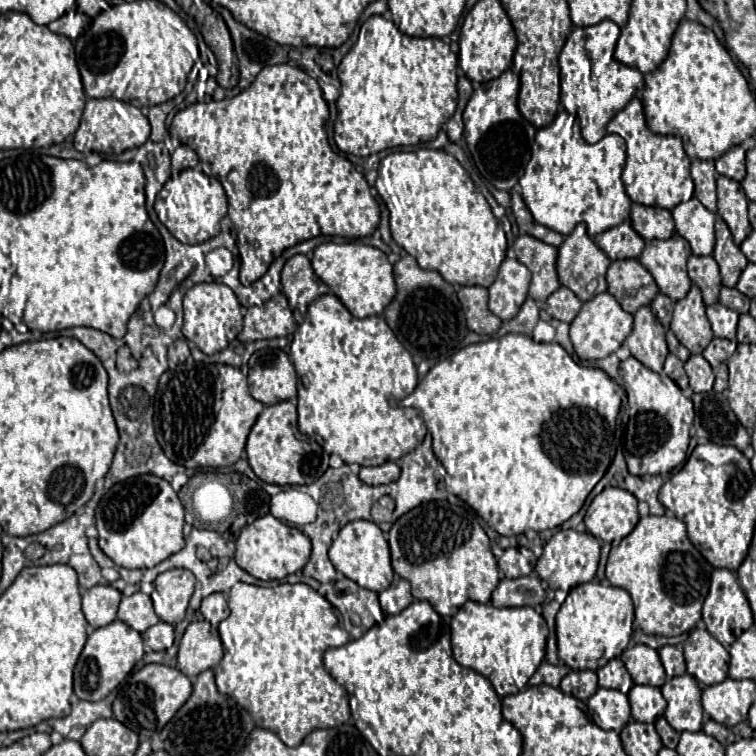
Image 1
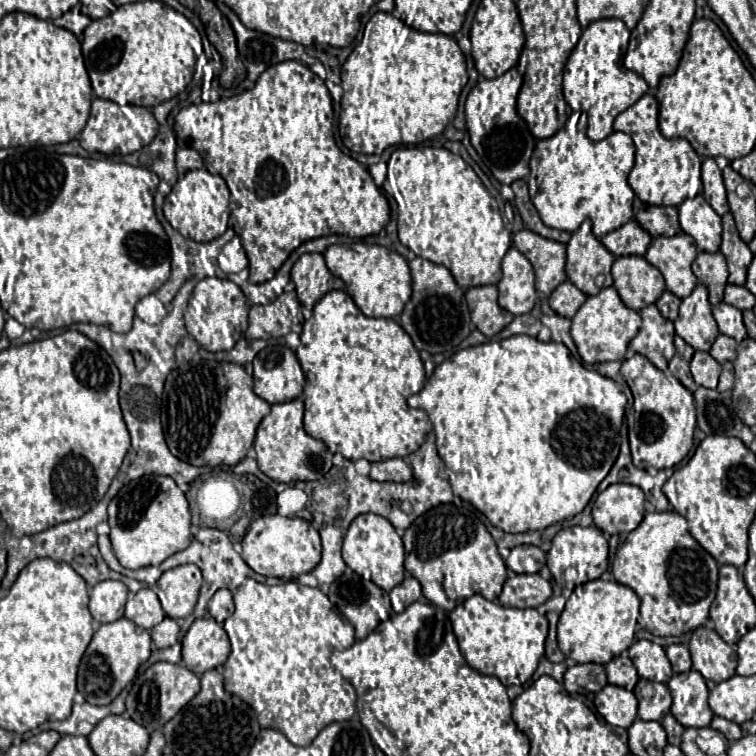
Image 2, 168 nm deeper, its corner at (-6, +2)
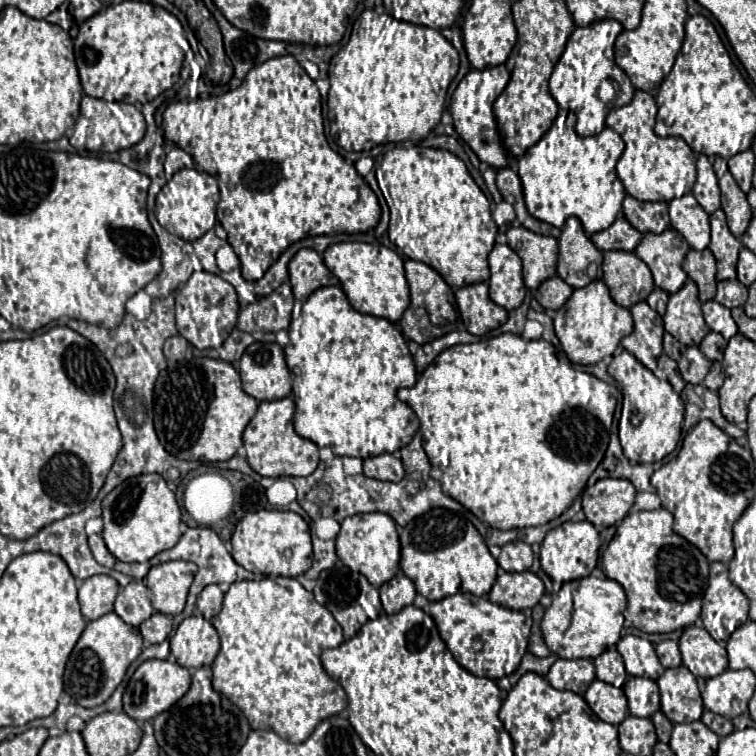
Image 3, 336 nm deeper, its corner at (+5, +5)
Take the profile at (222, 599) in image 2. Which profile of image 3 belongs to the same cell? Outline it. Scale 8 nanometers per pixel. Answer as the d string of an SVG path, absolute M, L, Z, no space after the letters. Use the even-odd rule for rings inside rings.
M207 585L197 597L197 609L205 619L215 617L221 611L221 603L223 603L223 591L217 585Z

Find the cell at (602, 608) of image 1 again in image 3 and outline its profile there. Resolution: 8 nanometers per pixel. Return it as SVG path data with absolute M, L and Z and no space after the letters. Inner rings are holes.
M589 575L563 583L559 593L553 595L553 603L545 609L541 621L541 631L547 647L563 659L595 659L619 641L625 603L627 599L623 587L607 577L599 579Z

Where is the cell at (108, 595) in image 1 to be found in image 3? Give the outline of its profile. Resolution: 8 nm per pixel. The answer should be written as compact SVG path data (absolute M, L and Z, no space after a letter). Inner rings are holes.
M93 575L79 587L79 605L85 619L93 621L113 611L119 583L109 575Z

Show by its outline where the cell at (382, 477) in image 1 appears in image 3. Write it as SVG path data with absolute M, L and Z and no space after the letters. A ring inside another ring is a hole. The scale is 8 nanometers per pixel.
M383 453L377 457L367 457L363 461L363 473L367 477L379 479L379 481L401 481L405 471L401 459L397 459L391 453Z

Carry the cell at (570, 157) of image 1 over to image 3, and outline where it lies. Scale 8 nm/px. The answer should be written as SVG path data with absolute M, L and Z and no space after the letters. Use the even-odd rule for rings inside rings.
M559 111L551 129L519 159L525 205L535 219L555 227L563 227L569 217L577 217L583 223L583 229L593 235L609 227L621 213L625 187L617 177L615 165L625 149L625 143L619 133L609 127L605 127L599 135L581 137L571 125L567 125L565 113L567 111Z

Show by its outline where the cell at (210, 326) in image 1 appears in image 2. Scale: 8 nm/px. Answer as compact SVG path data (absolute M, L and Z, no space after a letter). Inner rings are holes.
M204 278L196 284L192 298L188 302L188 308L184 312L184 322L188 334L204 346L208 352L220 352L220 350L232 350L236 340L246 332L248 328L248 310L246 310L246 298L242 290L230 282L220 278Z

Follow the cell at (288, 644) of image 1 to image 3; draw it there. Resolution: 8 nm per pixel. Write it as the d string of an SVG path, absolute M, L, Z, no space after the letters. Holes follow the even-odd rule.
M296 578L235 581L225 593L223 609L213 617L213 625L221 637L221 651L213 661L213 689L243 711L251 729L271 729L291 743L301 743L323 719L347 707L343 687L325 673L319 659L323 649L343 643L341 625Z

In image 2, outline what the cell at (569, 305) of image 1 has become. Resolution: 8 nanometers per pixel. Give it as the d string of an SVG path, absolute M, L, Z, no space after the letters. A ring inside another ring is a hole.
M562 282L552 294L550 294L550 308L556 312L556 314L560 314L560 316L564 316L564 318L572 318L576 312L578 312L578 308L584 304L584 300L586 300L586 296L572 284L572 282Z

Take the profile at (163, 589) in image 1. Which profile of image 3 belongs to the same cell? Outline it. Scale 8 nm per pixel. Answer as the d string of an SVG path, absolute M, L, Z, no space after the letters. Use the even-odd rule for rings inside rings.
M167 561L151 567L145 577L145 585L153 593L153 609L165 615L181 613L195 573L197 565L189 561Z

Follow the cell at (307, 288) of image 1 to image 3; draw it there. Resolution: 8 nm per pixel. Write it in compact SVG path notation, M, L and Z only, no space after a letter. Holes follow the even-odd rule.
M301 249L289 263L289 279L297 301L305 301L315 289L339 285L339 279L325 267L323 257L315 249Z

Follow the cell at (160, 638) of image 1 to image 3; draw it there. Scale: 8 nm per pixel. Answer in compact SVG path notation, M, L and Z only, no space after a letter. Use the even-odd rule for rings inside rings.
M153 613L145 623L139 625L139 631L147 643L163 643L171 633L171 617Z

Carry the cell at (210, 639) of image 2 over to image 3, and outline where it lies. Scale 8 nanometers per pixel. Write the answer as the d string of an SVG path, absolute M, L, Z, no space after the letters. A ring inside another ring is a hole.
M187 617L171 637L171 653L175 661L187 669L211 665L219 653L219 635L205 617Z

